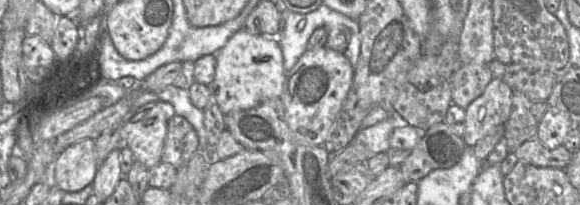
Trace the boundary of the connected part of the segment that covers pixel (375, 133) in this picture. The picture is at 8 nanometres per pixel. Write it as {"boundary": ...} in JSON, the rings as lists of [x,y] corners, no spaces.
{"boundary":[[[398,113],[392,114],[387,119],[364,129],[360,129],[353,142],[366,146],[371,154],[387,152],[390,149],[390,135],[394,129],[409,125]]]}

